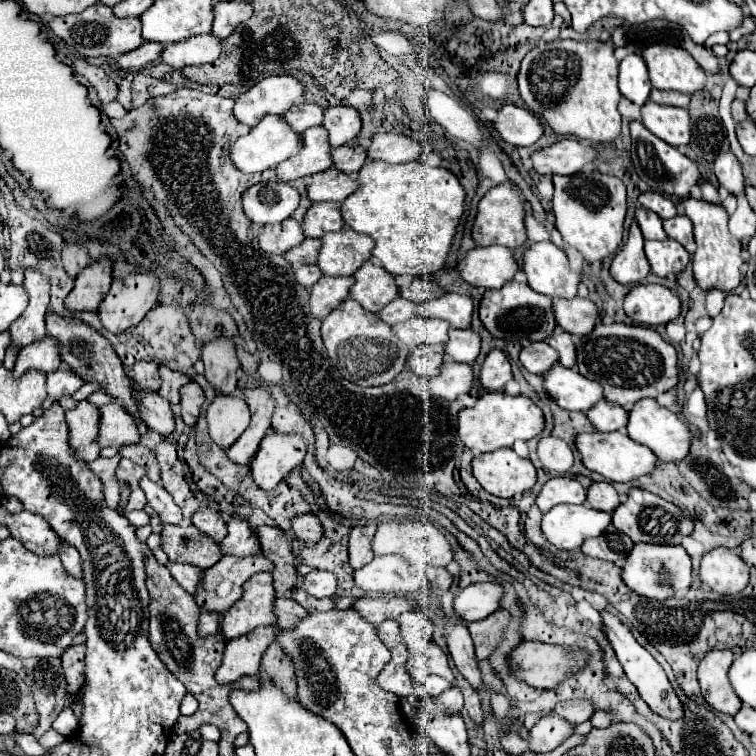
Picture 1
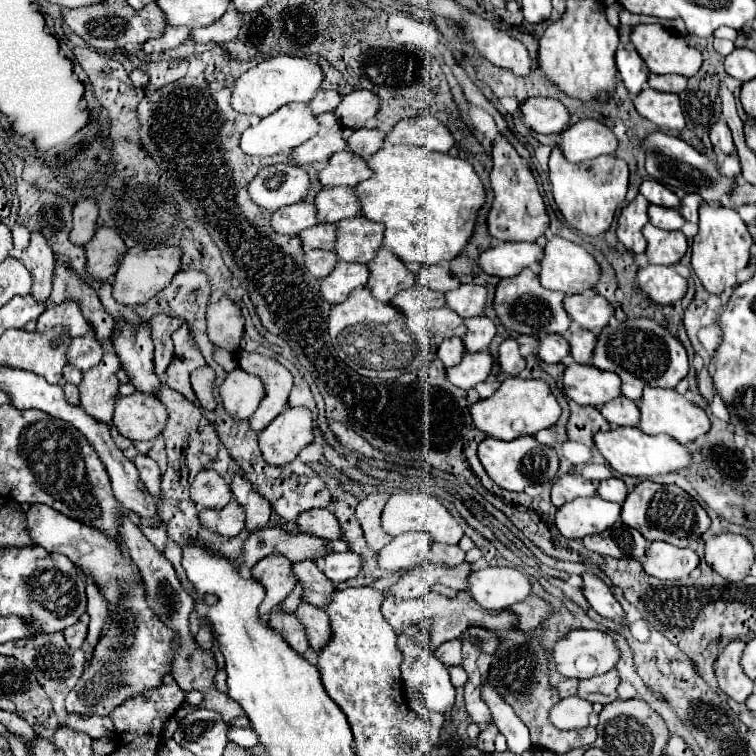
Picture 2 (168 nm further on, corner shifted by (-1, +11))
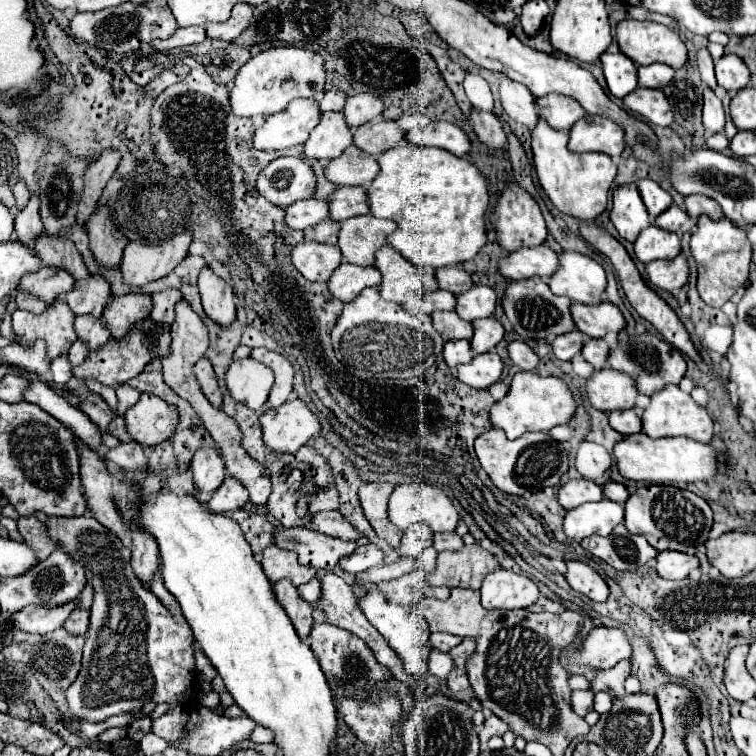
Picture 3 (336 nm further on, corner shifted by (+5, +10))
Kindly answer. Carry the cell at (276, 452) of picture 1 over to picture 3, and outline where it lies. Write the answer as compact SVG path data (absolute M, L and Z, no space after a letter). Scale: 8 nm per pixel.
M299 399L287 401L279 409L265 411L259 423L265 445L275 453L295 453L321 431L317 417Z

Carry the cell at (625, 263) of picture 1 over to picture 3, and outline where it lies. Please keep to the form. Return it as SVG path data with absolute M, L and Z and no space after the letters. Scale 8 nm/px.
M635 183L615 189L613 209L611 209L609 217L615 225L615 229L619 231L619 235L623 239L627 239L629 243L635 243L637 233L651 225L649 213L645 213L645 205L641 201L641 195L639 195Z

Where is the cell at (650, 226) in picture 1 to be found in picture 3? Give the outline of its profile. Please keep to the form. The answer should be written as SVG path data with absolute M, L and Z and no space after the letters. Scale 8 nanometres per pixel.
M671 205L665 213L661 213L661 217L657 217L655 225L665 229L665 231L673 231L677 235L687 233L693 227L689 217L687 217L687 213L681 207L677 207L677 205Z

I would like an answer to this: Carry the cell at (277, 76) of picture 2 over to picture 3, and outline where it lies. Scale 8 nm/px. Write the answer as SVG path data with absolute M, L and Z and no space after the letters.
M277 47L263 53L257 53L249 59L237 73L233 89L229 93L231 109L237 117L253 115L273 115L283 111L287 103L295 97L315 97L323 91L325 85L325 67L319 53L299 47Z

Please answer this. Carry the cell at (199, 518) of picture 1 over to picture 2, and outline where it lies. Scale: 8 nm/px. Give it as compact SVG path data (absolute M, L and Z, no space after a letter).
M201 470L191 484L191 500L205 508L223 508L231 500L231 488L223 476L215 470Z

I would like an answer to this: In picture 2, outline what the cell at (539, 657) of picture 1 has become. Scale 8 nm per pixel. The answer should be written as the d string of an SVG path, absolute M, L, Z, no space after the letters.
M571 630L553 648L553 662L567 678L593 678L609 672L621 652L615 638L601 630Z

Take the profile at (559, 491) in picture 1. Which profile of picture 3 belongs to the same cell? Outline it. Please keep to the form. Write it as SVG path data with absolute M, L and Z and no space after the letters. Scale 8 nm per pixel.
M569 479L565 485L561 485L557 489L557 499L559 499L561 507L573 509L573 507L579 507L587 501L601 501L603 493L601 493L601 487L595 485L593 481Z

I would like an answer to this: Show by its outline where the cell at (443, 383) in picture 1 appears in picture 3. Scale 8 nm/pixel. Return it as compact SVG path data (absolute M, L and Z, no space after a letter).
M495 349L473 357L471 363L457 365L455 367L455 377L463 381L465 385L471 385L475 389L487 389L491 383L499 381L503 371L503 363Z

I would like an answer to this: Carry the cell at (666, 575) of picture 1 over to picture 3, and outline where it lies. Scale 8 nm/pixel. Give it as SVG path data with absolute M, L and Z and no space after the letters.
M661 551L651 563L659 577L665 579L685 579L691 569L699 567L699 559L689 553L679 551Z

